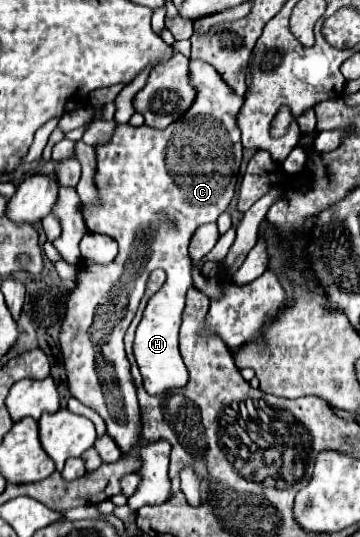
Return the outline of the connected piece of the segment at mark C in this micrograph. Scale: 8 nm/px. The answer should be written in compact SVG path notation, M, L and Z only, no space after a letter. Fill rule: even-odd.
M201 60L189 62L189 82L193 82L197 98L193 100L193 108L189 108L181 120L163 130L117 124L111 140L95 146L95 186L99 192L99 204L81 206L81 214L89 232L107 234L117 240L119 254L111 264L81 260L75 288L65 302L65 320L59 332L61 348L71 350L63 352L71 396L103 416L107 434L117 442L123 456L131 454L135 446L141 446L137 452L141 466L135 470L135 474L141 476L141 482L135 494L127 500L131 510L161 504L169 498L167 466L171 446L165 440L145 442L141 438L141 410L133 390L123 336L139 308L147 276L155 268L163 268L169 274L169 260L189 260L187 246L195 228L207 222L217 222L219 214L225 212L235 194L243 150L241 132L237 128L237 110L241 108L243 98L225 86L213 66ZM141 152L145 154L145 162L141 164L141 158L137 156L135 178L131 178L129 184L127 154Z

